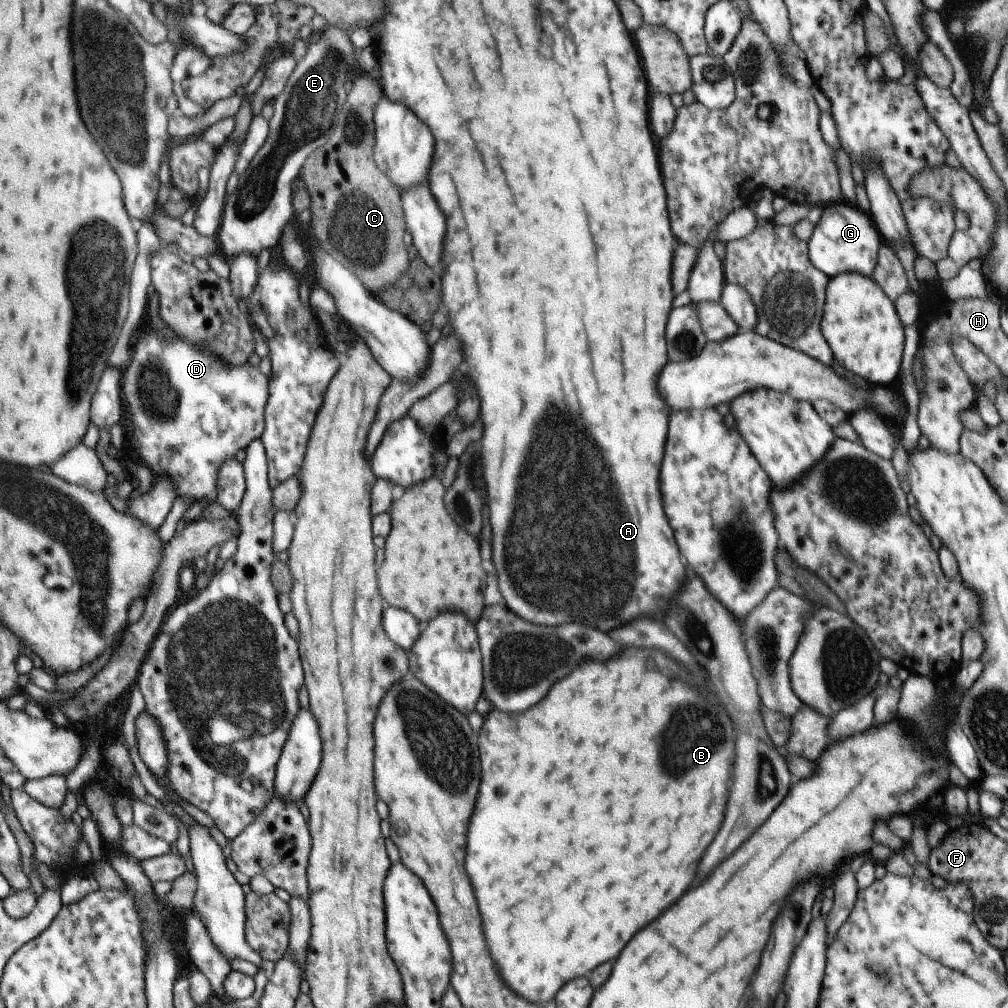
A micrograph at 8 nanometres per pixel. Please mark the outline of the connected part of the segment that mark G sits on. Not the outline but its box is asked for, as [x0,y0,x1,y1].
[806,200,881,278]

